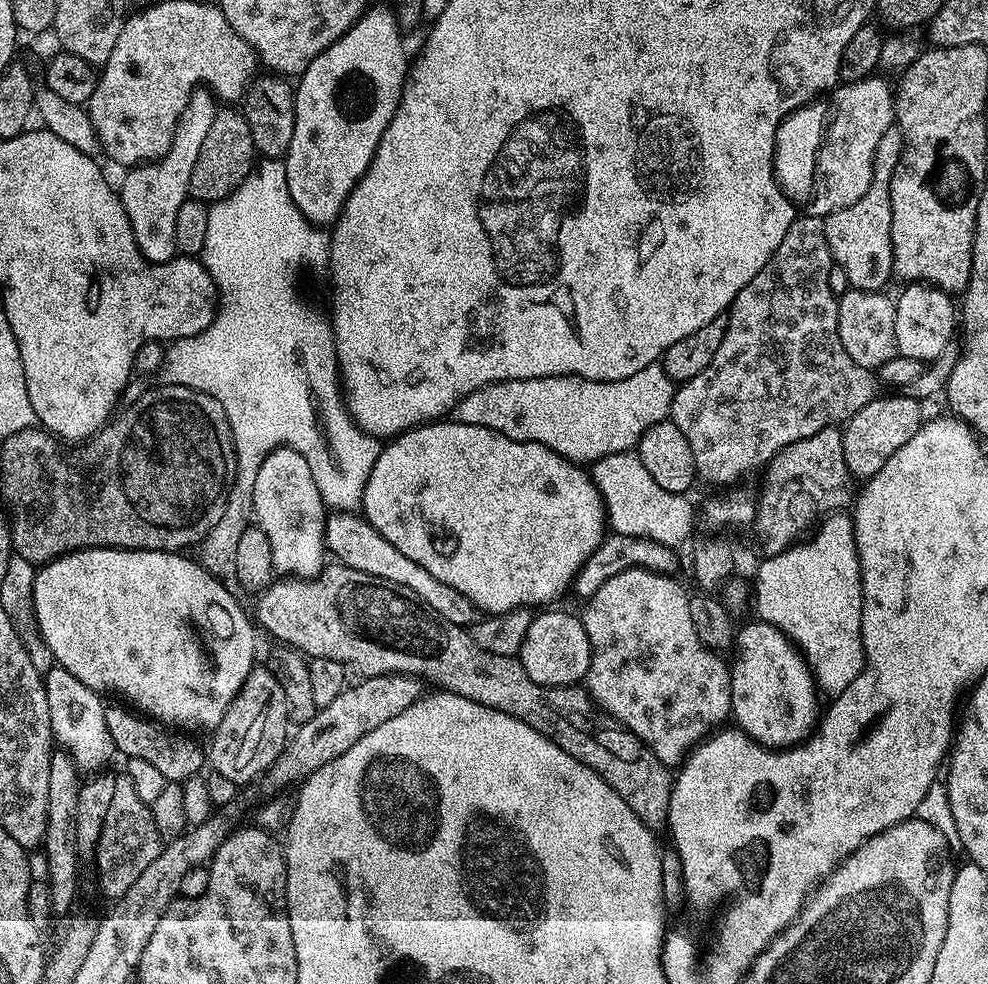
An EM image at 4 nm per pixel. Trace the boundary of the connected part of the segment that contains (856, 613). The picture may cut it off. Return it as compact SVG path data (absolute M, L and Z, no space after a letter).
M832 514L811 533L810 538L797 542L777 556L761 559L756 568L756 581L750 584L750 608L756 611L757 621L774 626L783 632L804 655L821 693L829 692L835 698L860 676L864 668L862 646L862 574L860 555L856 549L856 526L851 515Z

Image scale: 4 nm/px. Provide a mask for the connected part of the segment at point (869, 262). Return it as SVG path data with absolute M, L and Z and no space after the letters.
M894 126L882 134L878 142L878 150L874 152L874 178L870 182L870 190L854 202L854 206L846 206L842 210L834 210L834 214L823 217L826 230L826 246L830 246L833 264L842 266L849 285L867 292L884 292L888 279L893 279L894 246L892 245L892 223L894 210L890 206L890 182L894 178L894 170L898 166L898 158L902 158L904 135L899 126Z

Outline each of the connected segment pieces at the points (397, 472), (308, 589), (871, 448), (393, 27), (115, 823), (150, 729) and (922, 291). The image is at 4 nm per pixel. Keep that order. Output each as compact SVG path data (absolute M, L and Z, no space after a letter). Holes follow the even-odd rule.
M444 418L439 422L425 422L418 428L411 429L407 432L400 433L399 436L389 439L387 443L381 447L378 454L378 462L374 462L374 470L370 470L370 478L366 482L366 490L364 491L364 506L362 515L374 530L378 530L378 534L382 534L382 538L386 538L386 542L390 542L394 546L398 546L398 550L402 550L402 554L406 554L406 558L418 562L418 566L426 566L426 570L430 570L430 574L434 574L434 578L438 578L438 582L446 582L446 586L454 586L454 590L462 590L462 594L466 594L466 598L470 598L470 602L474 602L477 609L486 614L495 614L498 612L512 612L515 608L535 609L536 604L544 604L540 606L548 606L551 600L556 600L564 591L573 587L576 575L580 572L580 567L586 562L586 558L590 558L590 554L594 554L594 550L598 550L598 546L604 541L606 535L606 517L604 514L604 500L600 496L598 486L592 481L591 475L581 465L572 463L571 460L562 458L554 450L550 450L546 446L542 446L538 442L522 442L514 438L506 438L506 434L498 434L498 430L490 430L486 426L470 426L462 424L455 418Z
M332 562L310 580L302 580L299 578L273 579L271 586L259 593L259 595L255 597L255 600L255 623L259 625L261 629L264 627L265 630L276 639L276 642L279 642L281 645L297 648L299 652L303 652L305 656L313 660L336 660L339 664L343 664L349 669L357 668L357 670L360 671L359 675L361 677L385 676L386 674L394 674L395 672L403 676L418 676L429 685L436 684L432 686L435 686L437 689L445 692L456 692L462 698L470 698L474 702L486 705L488 708L510 714L514 718L526 722L526 726L534 726L534 730L538 730L538 734L542 734L546 738L553 740L562 750L566 750L566 754L578 758L578 762L590 766L590 770L594 770L594 774L601 776L601 778L619 794L622 798L622 802L626 802L626 806L630 806L630 810L634 810L634 814L638 814L638 818L645 826L653 830L659 830L659 828L663 829L665 825L667 825L668 807L670 806L672 782L674 779L669 765L661 762L661 760L659 760L633 732L629 732L627 728L623 727L619 720L615 720L614 717L608 715L608 713L588 695L583 687L569 686L567 688L551 688L550 686L542 686L538 682L534 682L534 678L530 678L530 674L526 674L526 670L520 665L520 661L517 657L490 654L490 650L482 650L482 646L478 646L478 642L474 642L472 633L468 628L454 626L454 622L446 622L446 618L434 614L434 610L430 610L430 606L426 606L426 602L422 602L422 598L418 598L414 594L414 590L406 590L406 586L398 586L398 582L386 582L386 578L374 578L374 574L362 574L362 570L354 570L342 563Z
M912 394L888 395L892 396L877 395L843 425L846 466L857 481L864 482L878 474L878 470L882 470L882 466L886 466L886 462L890 462L890 458L894 458L920 429L920 400L908 396Z
M365 7L363 16L354 26L350 26L338 42L322 50L295 81L294 134L283 162L290 198L294 198L294 206L302 210L311 224L335 225L346 206L346 198L350 198L354 186L362 174L366 174L378 150L378 142L398 110L410 67L410 56L404 53L400 31L402 25L391 7Z
M117 775L114 782L114 798L110 810L106 813L106 822L102 826L94 857L96 880L100 883L101 890L112 896L111 898L119 898L126 894L142 870L158 858L161 847L162 841L154 826L150 805L138 798L128 775Z
M117 704L118 706L109 705L105 709L106 728L110 733L113 749L125 759L141 758L144 762L149 762L153 767L158 769L162 776L169 783L183 783L189 780L192 776L201 775L202 769L206 764L206 752L203 747L199 748L194 741L191 740L191 735L170 733L160 734L156 737L157 725L139 716L135 711ZM124 707L124 708L122 708ZM156 727L156 728L155 728Z
M919 282L904 286L894 300L896 313L894 314L894 336L896 338L897 353L906 358L914 358L931 362L936 360L948 348L956 328L958 332L958 304L949 293L931 284Z

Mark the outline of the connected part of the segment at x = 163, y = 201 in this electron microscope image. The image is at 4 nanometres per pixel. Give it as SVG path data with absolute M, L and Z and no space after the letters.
M211 91L193 92L186 110L182 110L176 123L170 150L166 150L159 160L129 167L125 171L128 173L124 181L118 184L120 201L126 210L126 218L130 218L130 230L134 232L134 242L138 244L140 253L152 264L165 264L177 255L174 221L178 218L182 202L189 199L190 174L194 170L194 162L198 162L198 150L202 150L202 141L214 123L217 110L218 104Z

